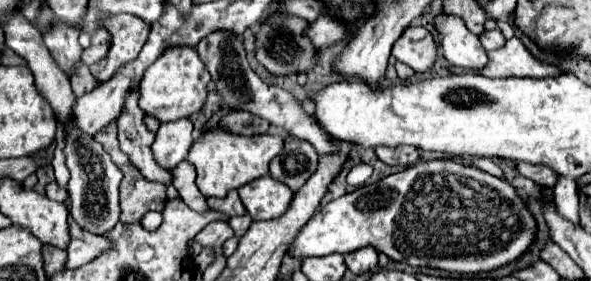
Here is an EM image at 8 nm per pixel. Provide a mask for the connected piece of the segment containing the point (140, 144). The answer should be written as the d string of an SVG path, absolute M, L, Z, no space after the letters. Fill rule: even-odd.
M139 88L131 90L127 102L129 102L127 110L123 110L123 114L117 118L121 150L131 158L135 166L139 166L145 178L171 184L171 174L165 172L151 154L151 142L155 140L155 134L149 132L143 122L145 114L139 108Z

